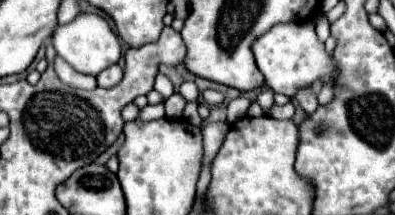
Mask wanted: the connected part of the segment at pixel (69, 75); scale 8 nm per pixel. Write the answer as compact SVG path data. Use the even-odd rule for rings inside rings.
M55 58L55 72L57 76L61 78L61 82L69 84L69 86L75 86L75 88L83 88L83 90L93 90L97 86L95 82L95 76L87 76L87 74L81 74L77 70L73 70L63 58Z

